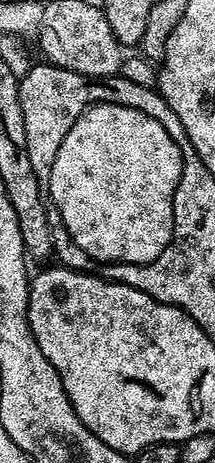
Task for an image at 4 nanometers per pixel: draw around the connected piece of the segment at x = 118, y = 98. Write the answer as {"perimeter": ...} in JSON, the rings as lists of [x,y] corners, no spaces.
{"perimeter":[[[39,61],[39,64],[28,66],[22,72],[19,79],[19,100],[23,110],[23,120],[25,121],[25,145],[29,149],[29,162],[33,164],[33,173],[41,181],[47,181],[53,170],[53,163],[57,158],[57,151],[61,148],[61,141],[72,129],[74,122],[83,114],[88,107],[98,103],[116,103],[119,106],[129,106],[131,109],[140,110],[141,113],[148,114],[155,118],[165,127],[165,132],[174,137],[185,136],[185,125],[181,125],[181,117],[173,113],[173,109],[165,101],[165,97],[154,86],[146,87],[143,83],[138,83],[135,79],[126,79],[126,74],[111,75],[107,79],[91,79],[88,75],[73,73],[64,67],[56,67],[53,63]]]}

